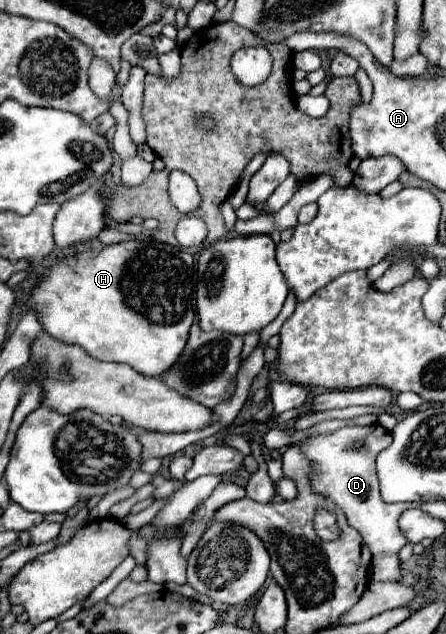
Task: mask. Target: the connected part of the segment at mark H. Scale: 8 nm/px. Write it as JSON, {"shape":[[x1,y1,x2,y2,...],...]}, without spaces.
{"shape":[[157,240,119,242,105,246,99,254,87,250,47,270,39,286,31,292,29,306,39,312,45,332,59,342,77,344,101,362,127,364,143,376,161,378,173,368,177,356,181,356,195,320,193,264,191,254]]}

